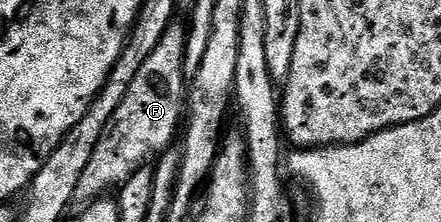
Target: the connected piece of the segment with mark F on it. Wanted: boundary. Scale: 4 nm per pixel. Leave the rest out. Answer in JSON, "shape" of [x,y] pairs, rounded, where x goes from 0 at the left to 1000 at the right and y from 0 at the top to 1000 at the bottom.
{"shape":[[[392,104],[376,122],[358,212],[349,212],[349,234],[313,315],[304,374],[295,374],[286,446],[277,446],[268,500],[249,518],[249,554],[240,554],[240,590],[231,590],[222,662],[213,662],[213,698],[204,698],[204,734],[195,734],[186,806],[177,806],[175,910],[206,914],[234,892],[236,851],[261,856],[279,833],[295,788],[329,757],[392,649],[390,626],[397,608],[401,622],[422,500],[422,351],[415,320],[422,194],[424,144],[415,108]]]}

